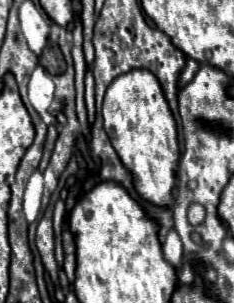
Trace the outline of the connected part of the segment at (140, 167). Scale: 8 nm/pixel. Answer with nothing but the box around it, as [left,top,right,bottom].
[101,68,179,206]

